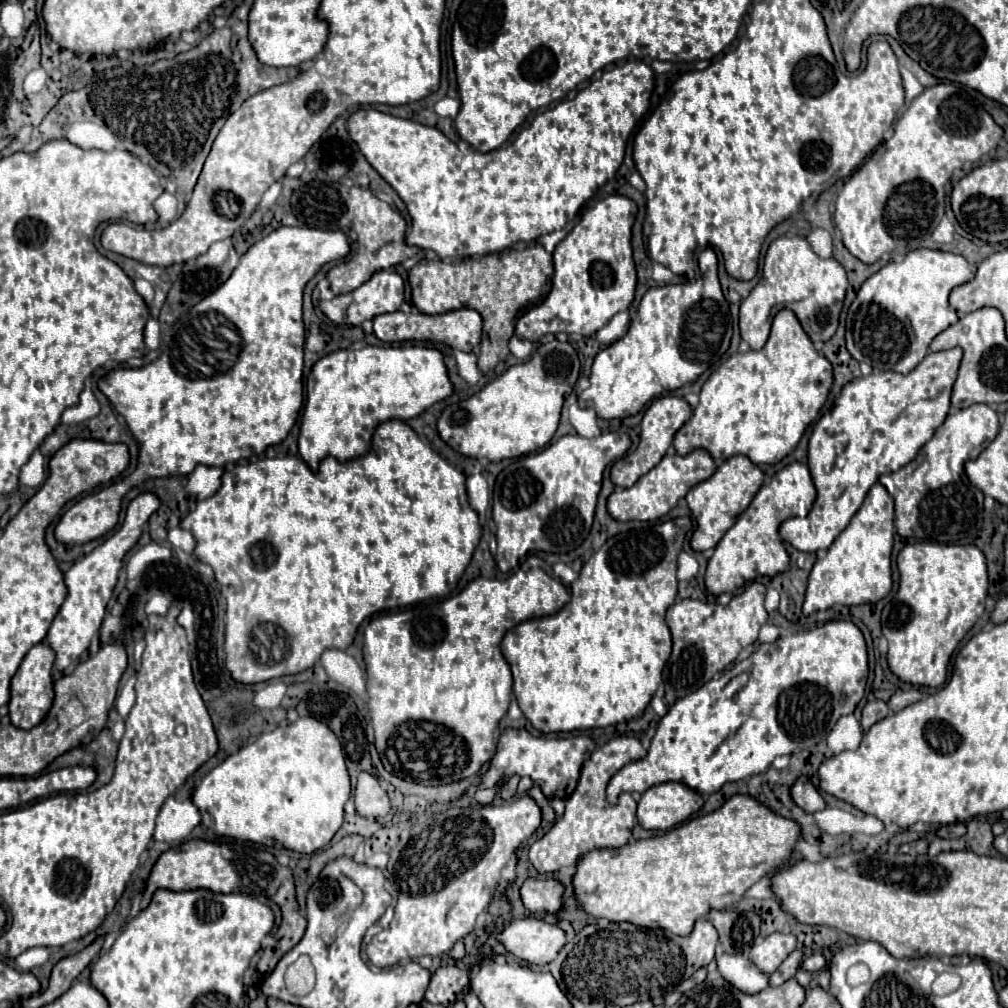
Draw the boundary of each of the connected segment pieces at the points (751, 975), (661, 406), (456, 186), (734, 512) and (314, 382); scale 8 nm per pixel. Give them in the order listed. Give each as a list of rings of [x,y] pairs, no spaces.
[[[721,954],[717,958],[717,968],[729,984],[745,994],[757,994],[769,984],[769,976],[761,974],[761,970],[741,954]]]
[[[661,396],[661,398],[653,400],[653,404],[647,408],[647,412],[645,412],[645,416],[641,420],[641,442],[639,442],[637,450],[633,454],[623,456],[621,460],[617,460],[611,466],[611,480],[613,480],[613,484],[621,486],[621,488],[629,488],[643,474],[647,474],[667,454],[667,450],[673,446],[673,436],[691,418],[691,414],[693,414],[691,406],[679,396]]]
[[[633,60],[633,62],[627,62],[623,66],[615,66],[611,70],[605,70],[601,78],[593,80],[573,100],[563,100],[555,108],[537,114],[533,118],[531,126],[525,128],[525,130],[521,130],[519,136],[509,146],[504,145],[499,149],[487,152],[487,154],[477,152],[469,144],[464,148],[465,151],[462,151],[462,147],[459,147],[458,143],[451,142],[441,130],[437,130],[433,126],[425,126],[425,124],[419,124],[419,122],[413,122],[413,120],[403,120],[403,118],[397,118],[397,116],[391,116],[391,114],[383,114],[383,112],[373,110],[373,108],[361,108],[361,110],[353,112],[349,116],[347,130],[349,130],[351,138],[357,142],[359,150],[363,152],[363,156],[367,158],[367,162],[395,188],[395,192],[399,194],[399,198],[407,204],[409,214],[411,214],[411,232],[407,234],[407,244],[419,246],[423,250],[433,250],[441,258],[465,258],[465,256],[475,256],[475,254],[487,254],[487,252],[505,250],[505,248],[511,248],[517,242],[533,242],[533,240],[537,240],[543,234],[549,234],[553,230],[561,230],[567,224],[569,218],[575,218],[575,214],[593,196],[593,192],[599,188],[599,184],[605,184],[607,180],[611,180],[615,176],[615,172],[619,170],[619,166],[623,162],[627,138],[635,130],[637,122],[649,112],[653,88],[655,88],[655,72],[653,72],[653,68],[649,64],[645,64],[641,60]]]
[[[733,456],[723,466],[719,466],[709,480],[689,490],[685,500],[697,520],[697,530],[691,536],[691,548],[695,552],[705,552],[717,546],[717,542],[725,536],[725,530],[733,526],[733,522],[739,518],[741,512],[745,512],[745,506],[749,506],[749,502],[761,488],[763,478],[765,474],[747,456]]]
[[[365,346],[349,356],[347,350],[337,350],[315,362],[313,374],[307,378],[307,402],[301,416],[299,454],[315,472],[325,456],[335,456],[345,462],[359,458],[371,450],[373,432],[387,420],[409,420],[425,412],[429,406],[453,394],[453,384],[447,376],[443,354],[435,348],[421,346]]]

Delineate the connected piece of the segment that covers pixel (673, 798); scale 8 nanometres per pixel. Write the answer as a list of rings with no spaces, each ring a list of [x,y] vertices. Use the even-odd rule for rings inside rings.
[[[665,782],[643,792],[637,820],[647,830],[671,830],[701,810],[705,798],[683,782]]]

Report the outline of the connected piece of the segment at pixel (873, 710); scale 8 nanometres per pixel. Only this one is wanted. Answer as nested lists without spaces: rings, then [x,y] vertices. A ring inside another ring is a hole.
[[[871,700],[865,704],[863,708],[863,718],[861,718],[861,726],[863,730],[869,730],[875,722],[883,720],[889,714],[889,708],[883,700]]]

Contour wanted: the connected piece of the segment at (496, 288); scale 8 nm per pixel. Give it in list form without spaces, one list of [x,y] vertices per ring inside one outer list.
[[[539,244],[525,250],[505,250],[501,254],[465,258],[457,262],[421,260],[409,270],[413,304],[423,314],[443,314],[457,308],[473,308],[481,314],[483,327],[478,368],[487,374],[507,358],[507,342],[515,334],[515,324],[523,310],[535,304],[547,278],[553,274],[553,256]]]

